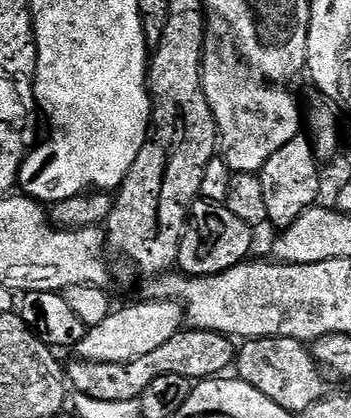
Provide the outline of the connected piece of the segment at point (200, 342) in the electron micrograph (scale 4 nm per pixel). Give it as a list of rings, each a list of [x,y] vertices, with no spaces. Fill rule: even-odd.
[[[191,328],[180,330],[169,342],[165,342],[165,346],[157,346],[153,354],[145,354],[129,362],[89,362],[72,359],[72,364],[68,363],[65,368],[66,379],[80,396],[97,398],[100,402],[129,402],[138,400],[145,386],[153,382],[153,378],[161,378],[165,374],[181,374],[192,382],[222,377],[226,373],[223,371],[234,365],[236,355],[237,344],[232,337],[223,336],[220,332]]]

